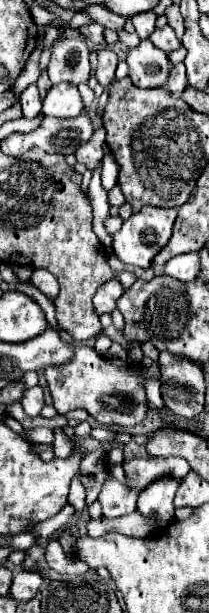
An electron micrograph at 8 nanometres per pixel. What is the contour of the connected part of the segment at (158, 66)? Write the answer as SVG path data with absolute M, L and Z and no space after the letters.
M144 39L136 49L130 49L126 63L130 67L132 83L140 89L162 87L168 79L168 55L154 47L150 39Z

